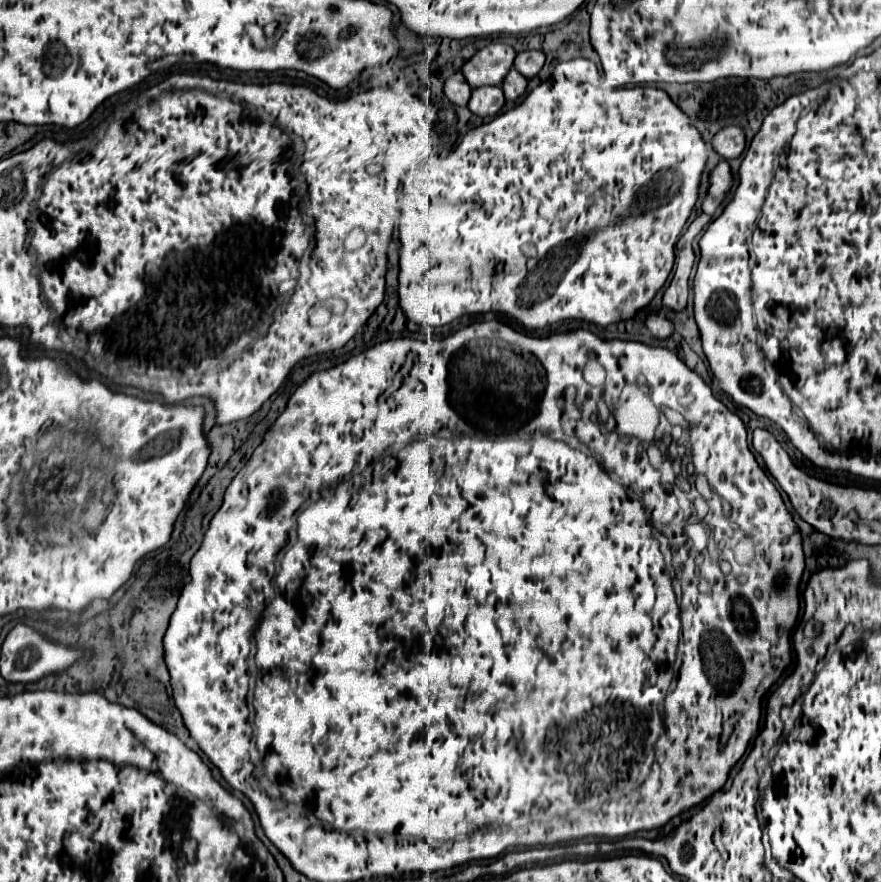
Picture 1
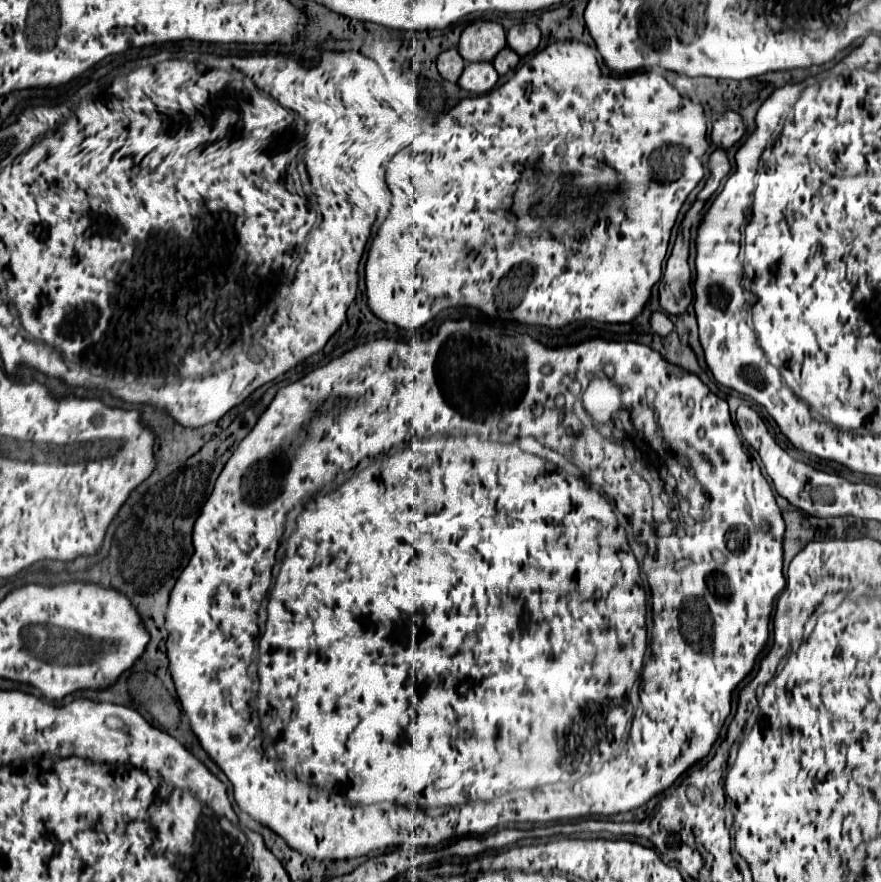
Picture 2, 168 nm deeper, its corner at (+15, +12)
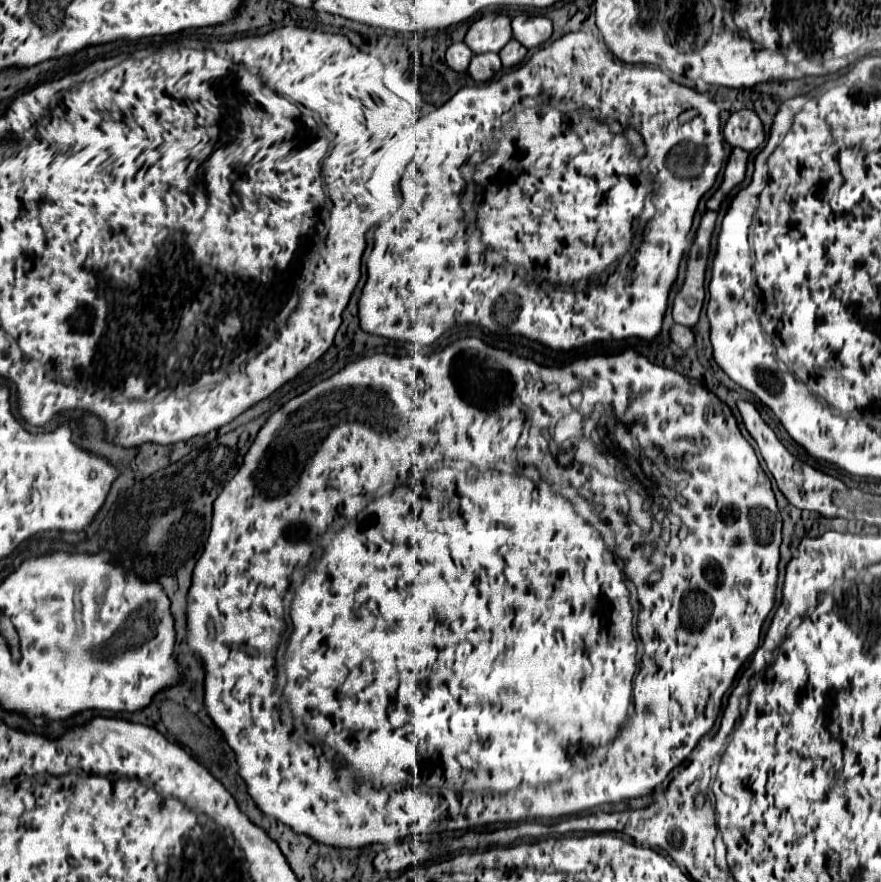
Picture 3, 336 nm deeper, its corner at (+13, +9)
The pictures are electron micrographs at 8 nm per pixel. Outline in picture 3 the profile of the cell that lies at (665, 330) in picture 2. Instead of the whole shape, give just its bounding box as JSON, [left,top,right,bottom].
[669,324,693,348]

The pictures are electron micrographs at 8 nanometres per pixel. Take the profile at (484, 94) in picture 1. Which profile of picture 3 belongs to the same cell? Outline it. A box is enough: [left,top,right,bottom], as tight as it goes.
[467,52,501,82]

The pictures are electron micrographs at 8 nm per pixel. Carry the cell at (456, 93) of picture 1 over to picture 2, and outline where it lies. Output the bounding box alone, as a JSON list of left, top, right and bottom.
[437,47,465,83]

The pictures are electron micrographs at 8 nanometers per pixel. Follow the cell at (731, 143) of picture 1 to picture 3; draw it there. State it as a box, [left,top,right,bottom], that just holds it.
[723,110,765,152]

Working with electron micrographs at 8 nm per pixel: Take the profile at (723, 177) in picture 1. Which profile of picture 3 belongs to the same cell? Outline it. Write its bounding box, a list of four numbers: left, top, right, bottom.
[707,148,747,210]

